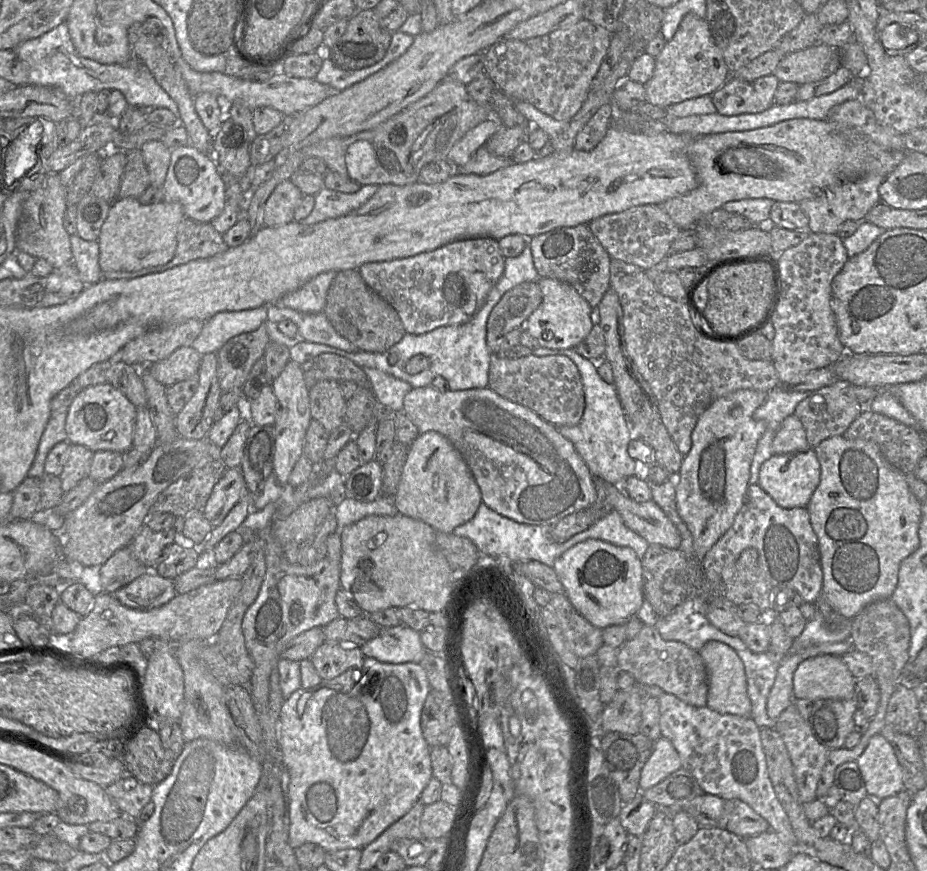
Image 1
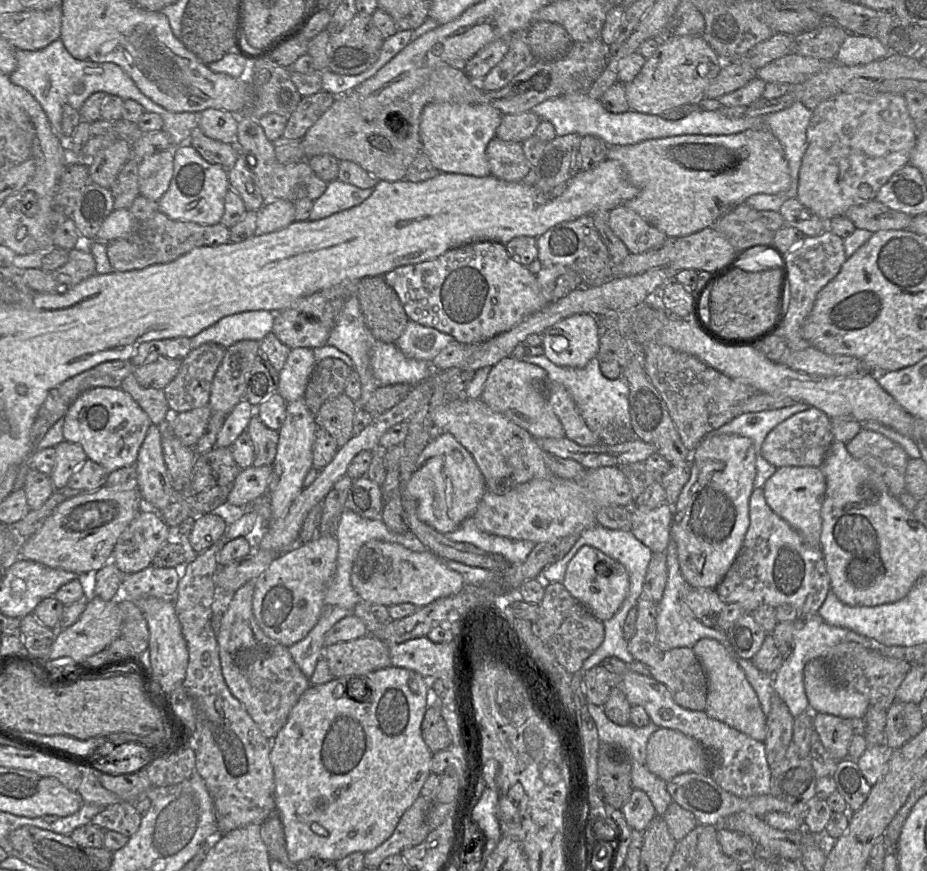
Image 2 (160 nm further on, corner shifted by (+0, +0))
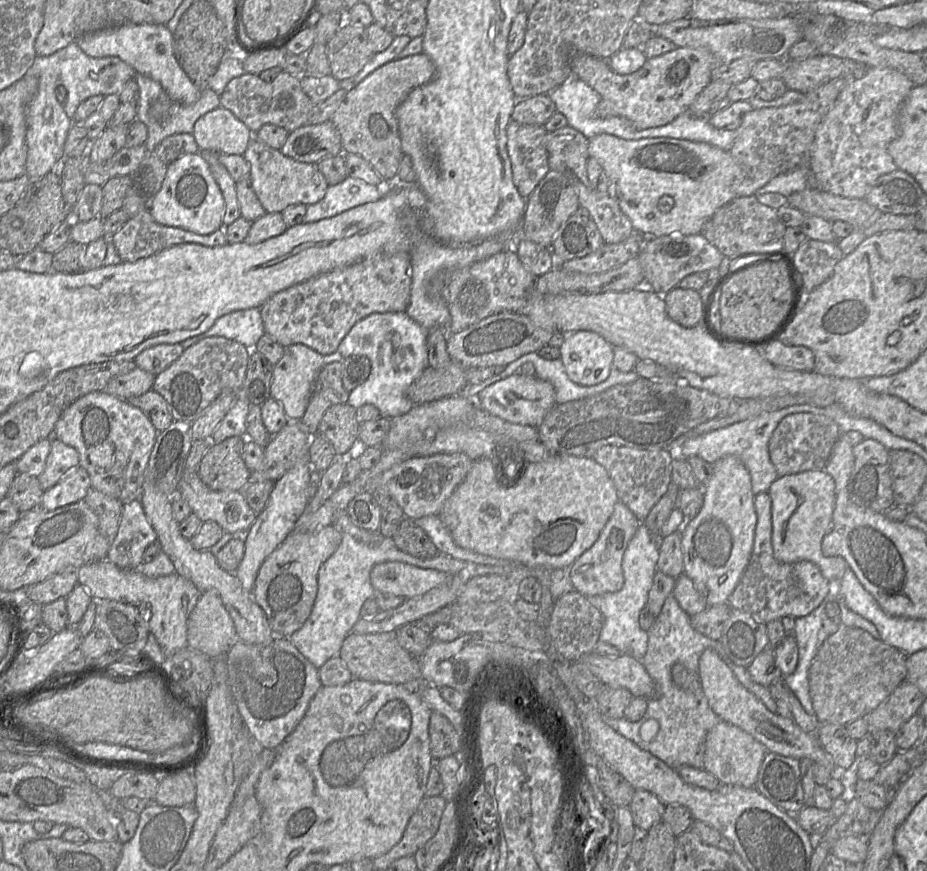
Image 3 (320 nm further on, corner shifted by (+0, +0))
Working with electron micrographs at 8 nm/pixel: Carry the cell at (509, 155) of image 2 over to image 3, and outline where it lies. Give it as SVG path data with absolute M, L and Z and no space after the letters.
M511 120L507 130L507 152L513 183L525 199L550 170L543 125L526 125Z

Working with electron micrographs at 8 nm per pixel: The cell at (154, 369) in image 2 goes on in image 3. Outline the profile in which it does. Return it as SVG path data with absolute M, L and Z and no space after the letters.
M137 367L126 374L112 378L103 391L118 398L129 400L151 390L155 377Z

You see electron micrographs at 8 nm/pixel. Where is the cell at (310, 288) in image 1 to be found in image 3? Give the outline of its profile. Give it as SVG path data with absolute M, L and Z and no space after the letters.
M405 312L372 313L358 321L343 338L337 351L344 358L366 356L371 362L367 380L349 393L348 404L358 409L364 404L378 408L381 417L406 414L415 405L407 396L407 388L428 367L428 330Z

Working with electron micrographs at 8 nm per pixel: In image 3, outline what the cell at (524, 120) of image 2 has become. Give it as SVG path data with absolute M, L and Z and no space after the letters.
M548 94L528 98L517 98L511 120L526 125L544 125L556 112L556 107Z

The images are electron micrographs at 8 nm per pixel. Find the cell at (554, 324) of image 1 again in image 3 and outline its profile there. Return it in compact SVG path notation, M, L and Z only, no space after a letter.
M588 330L567 333L559 350L566 373L573 382L592 386L608 378L614 347L599 334Z

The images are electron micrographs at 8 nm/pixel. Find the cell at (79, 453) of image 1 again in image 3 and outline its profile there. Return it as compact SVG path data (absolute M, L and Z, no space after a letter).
M59 439L53 440L44 471L38 476L44 491L56 485L66 474L79 466L78 451Z

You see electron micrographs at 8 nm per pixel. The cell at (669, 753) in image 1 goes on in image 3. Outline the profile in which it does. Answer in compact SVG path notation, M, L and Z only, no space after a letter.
M721 721L706 736L703 769L723 784L751 788L755 787L758 772L767 753L767 748L753 736L738 726Z

